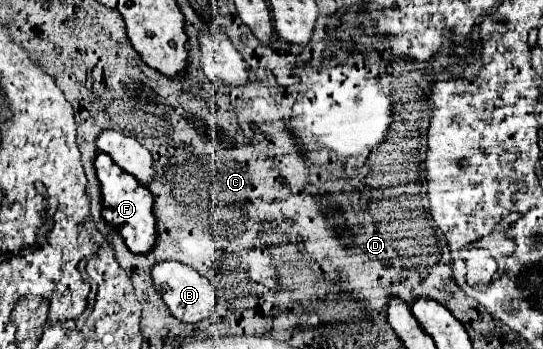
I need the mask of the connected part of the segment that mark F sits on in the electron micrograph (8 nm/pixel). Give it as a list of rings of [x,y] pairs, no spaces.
[[[97,153],[95,155],[95,173],[101,185],[101,201],[103,201],[103,211],[101,217],[103,221],[115,229],[131,249],[131,253],[147,253],[151,251],[155,243],[155,217],[153,217],[153,195],[149,193],[147,187],[143,187],[133,175],[125,173],[121,167],[117,167],[107,153]]]

